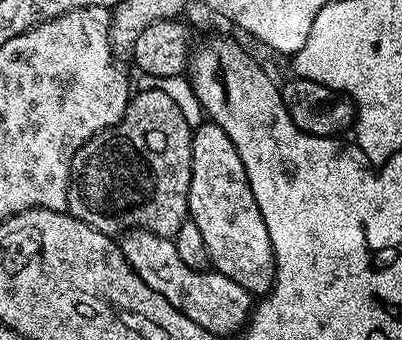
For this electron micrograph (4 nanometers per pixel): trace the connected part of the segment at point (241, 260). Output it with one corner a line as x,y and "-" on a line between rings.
204,122
193,128
193,169
191,170
191,186
189,187
189,219
199,226
203,234
203,242
207,242
209,263
218,272
222,272
231,282
239,282
243,290
252,292
260,298
270,292
277,281
275,270
275,254
271,246
271,234
267,234
267,222
262,201
253,193
254,181
243,170
243,158
239,158
239,150
235,150
235,142
227,138
225,129
215,122

